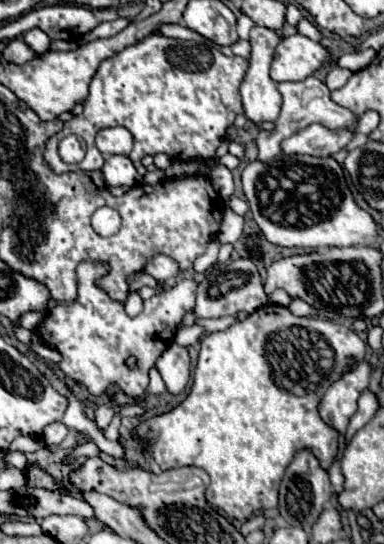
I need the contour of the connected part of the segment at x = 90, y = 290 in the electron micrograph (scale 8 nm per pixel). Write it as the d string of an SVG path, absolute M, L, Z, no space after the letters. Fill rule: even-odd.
M81 262L77 268L77 280L79 280L79 296L75 298L73 304L67 306L53 306L47 310L45 318L37 326L35 334L51 348L55 348L61 354L61 362L57 364L59 370L85 386L91 396L103 396L111 390L119 390L127 396L141 396L149 384L149 370L155 366L157 358L163 354L163 350L173 344L177 326L181 324L181 318L195 306L195 292L197 292L197 282L195 280L179 280L171 290L165 290L161 294L156 294L149 300L144 301L143 310L135 317L127 316L125 306L121 302L115 302L107 296L105 290L95 286L95 280L101 278L109 268L99 262ZM127 356L137 356L137 368L131 370L125 366Z

